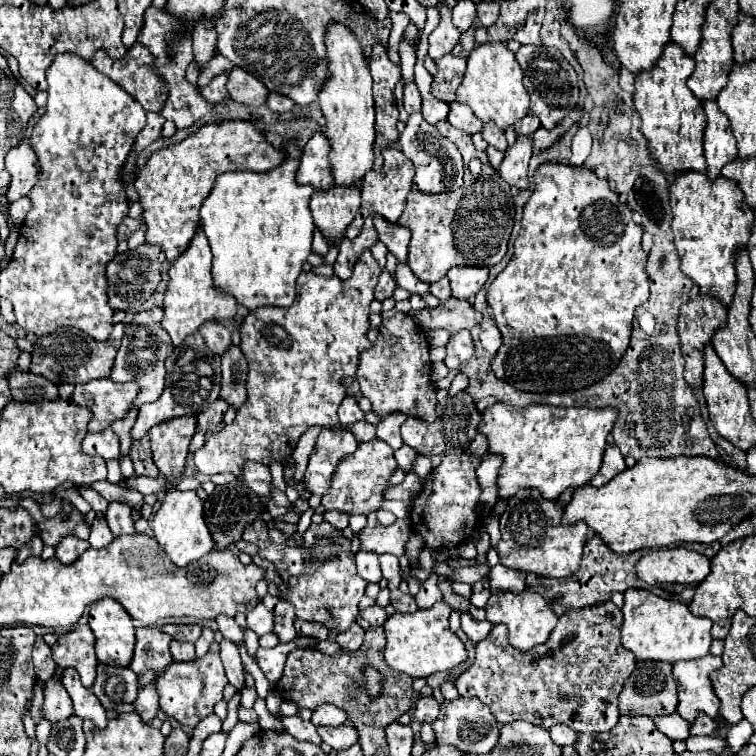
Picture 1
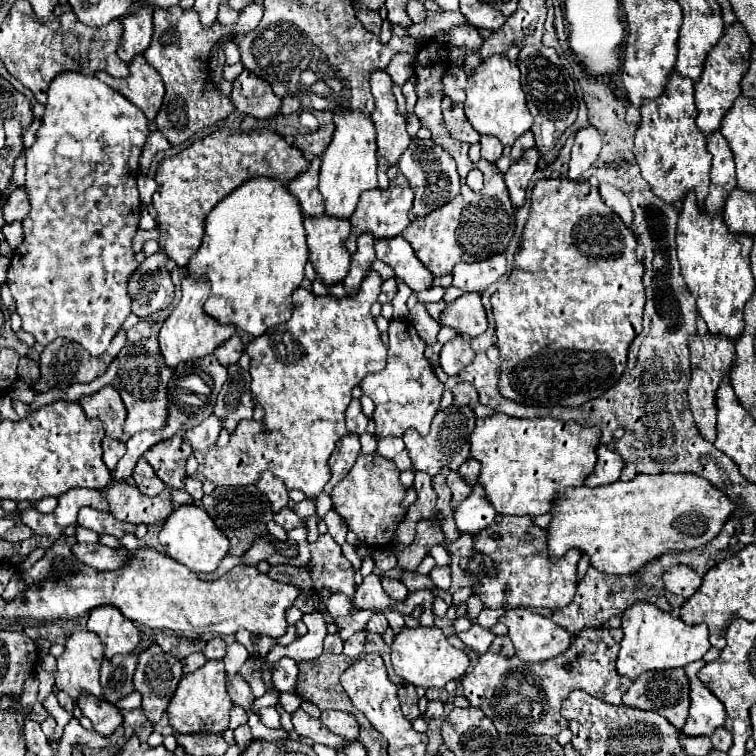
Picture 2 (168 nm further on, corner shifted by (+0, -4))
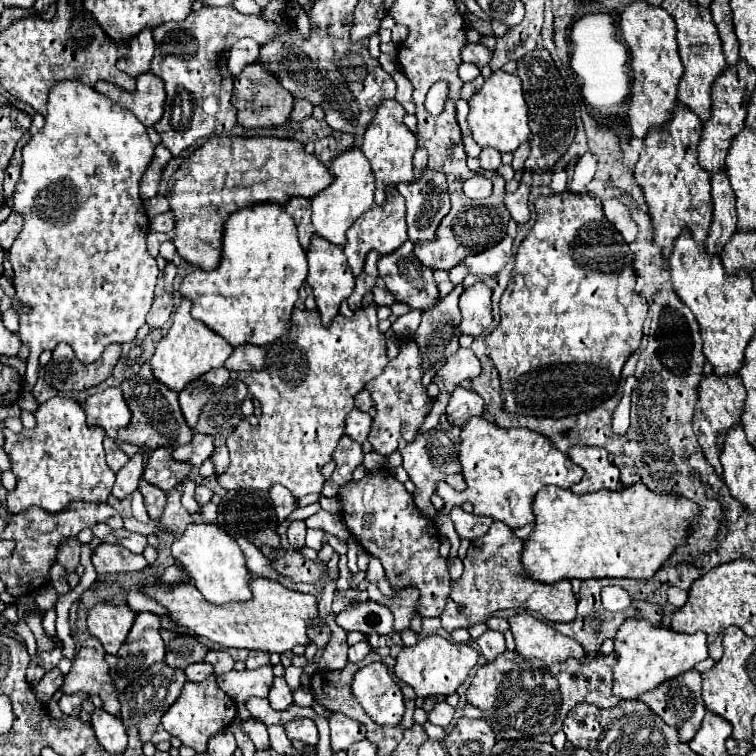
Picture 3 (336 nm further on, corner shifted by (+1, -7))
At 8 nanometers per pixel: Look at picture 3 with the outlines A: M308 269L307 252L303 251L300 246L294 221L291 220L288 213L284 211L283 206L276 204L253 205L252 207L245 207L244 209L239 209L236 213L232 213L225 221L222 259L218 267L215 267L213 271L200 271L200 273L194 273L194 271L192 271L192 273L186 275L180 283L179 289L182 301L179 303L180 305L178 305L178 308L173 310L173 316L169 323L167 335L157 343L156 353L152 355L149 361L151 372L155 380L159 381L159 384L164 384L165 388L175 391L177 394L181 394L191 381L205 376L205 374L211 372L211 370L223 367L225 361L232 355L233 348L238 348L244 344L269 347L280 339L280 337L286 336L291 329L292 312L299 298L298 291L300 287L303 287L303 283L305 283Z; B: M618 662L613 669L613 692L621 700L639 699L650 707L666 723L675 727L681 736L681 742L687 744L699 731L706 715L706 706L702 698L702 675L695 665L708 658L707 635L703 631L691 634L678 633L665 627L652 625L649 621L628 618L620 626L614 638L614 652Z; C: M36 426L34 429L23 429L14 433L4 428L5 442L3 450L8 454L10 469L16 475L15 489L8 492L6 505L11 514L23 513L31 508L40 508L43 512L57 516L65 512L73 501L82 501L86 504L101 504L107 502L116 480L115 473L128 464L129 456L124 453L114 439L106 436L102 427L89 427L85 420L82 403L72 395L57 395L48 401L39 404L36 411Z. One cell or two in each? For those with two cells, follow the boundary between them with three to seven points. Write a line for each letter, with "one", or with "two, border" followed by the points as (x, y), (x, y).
A: two, border (182, 298), (190, 301), (190, 315), (216, 332), (232, 348)
B: two, border (694, 669), (691, 668), (680, 675), (668, 679), (651, 691), (644, 692), (638, 698)
C: two, border (105, 435), (102, 440), (104, 457), (107, 464), (115, 472)

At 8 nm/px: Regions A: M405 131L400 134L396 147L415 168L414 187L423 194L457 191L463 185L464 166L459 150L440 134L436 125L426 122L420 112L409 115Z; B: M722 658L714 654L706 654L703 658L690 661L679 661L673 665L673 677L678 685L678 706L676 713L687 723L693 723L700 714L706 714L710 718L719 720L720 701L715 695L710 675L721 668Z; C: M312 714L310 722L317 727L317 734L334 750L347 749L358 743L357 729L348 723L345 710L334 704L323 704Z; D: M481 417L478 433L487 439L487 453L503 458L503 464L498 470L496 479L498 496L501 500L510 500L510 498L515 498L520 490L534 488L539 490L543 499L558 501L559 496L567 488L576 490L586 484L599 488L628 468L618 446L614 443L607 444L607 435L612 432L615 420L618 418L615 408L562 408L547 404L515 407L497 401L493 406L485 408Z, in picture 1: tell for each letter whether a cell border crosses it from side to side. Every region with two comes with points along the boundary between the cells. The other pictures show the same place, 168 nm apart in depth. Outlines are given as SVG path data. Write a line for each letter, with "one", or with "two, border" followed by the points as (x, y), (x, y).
A: one
B: one
C: two, border (348, 724), (343, 723), (335, 726), (319, 725), (317, 727)
D: two, border (607, 444), (604, 447), (599, 469), (590, 479), (590, 483)

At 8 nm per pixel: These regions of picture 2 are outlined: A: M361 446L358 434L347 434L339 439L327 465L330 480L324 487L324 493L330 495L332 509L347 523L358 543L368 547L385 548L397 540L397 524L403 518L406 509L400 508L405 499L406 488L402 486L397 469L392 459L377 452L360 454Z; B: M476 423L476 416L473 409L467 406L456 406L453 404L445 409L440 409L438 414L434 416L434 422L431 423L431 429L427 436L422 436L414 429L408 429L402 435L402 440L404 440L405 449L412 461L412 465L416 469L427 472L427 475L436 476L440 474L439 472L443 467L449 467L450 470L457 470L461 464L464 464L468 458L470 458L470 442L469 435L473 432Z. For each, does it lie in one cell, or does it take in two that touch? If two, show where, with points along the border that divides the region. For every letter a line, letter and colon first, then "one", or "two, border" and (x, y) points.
A: two, border (360, 454), (348, 472), (332, 488), (329, 492), (330, 494)
B: one

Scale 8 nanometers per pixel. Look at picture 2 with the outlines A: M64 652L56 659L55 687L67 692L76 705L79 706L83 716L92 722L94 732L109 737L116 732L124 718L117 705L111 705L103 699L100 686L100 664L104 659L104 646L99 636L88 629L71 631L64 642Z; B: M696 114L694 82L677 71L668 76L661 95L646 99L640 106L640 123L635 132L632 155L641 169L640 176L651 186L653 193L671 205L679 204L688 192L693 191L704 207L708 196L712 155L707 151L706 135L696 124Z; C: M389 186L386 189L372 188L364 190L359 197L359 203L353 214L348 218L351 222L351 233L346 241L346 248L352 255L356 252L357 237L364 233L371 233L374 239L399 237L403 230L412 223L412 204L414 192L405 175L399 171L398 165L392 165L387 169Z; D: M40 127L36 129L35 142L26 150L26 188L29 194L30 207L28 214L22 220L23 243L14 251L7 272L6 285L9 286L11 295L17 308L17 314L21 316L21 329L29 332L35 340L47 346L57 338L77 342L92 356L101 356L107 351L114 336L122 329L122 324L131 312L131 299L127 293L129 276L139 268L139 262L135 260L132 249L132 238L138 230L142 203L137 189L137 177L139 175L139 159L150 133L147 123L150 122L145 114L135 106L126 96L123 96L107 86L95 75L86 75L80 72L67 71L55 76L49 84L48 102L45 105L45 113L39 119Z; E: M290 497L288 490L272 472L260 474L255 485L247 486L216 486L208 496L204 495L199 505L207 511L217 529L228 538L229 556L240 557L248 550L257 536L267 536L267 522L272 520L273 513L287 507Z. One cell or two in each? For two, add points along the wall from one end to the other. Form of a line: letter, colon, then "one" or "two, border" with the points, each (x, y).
A: two, border (102, 699), (83, 691), (76, 698), (75, 702)
B: one
C: one
D: one
E: two, border (254, 485), (265, 496), (274, 512)

